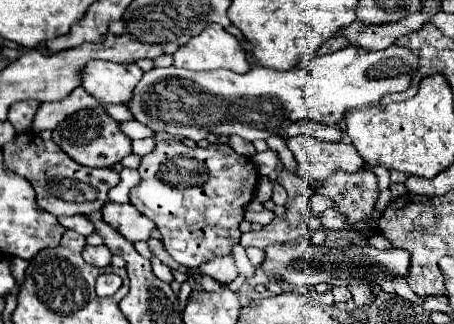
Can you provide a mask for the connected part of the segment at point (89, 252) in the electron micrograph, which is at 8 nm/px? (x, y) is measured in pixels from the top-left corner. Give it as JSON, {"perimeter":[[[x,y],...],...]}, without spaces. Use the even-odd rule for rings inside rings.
{"perimeter":[[[86,245],[82,257],[84,257],[84,261],[88,261],[94,267],[108,267],[110,259],[112,259],[112,251],[106,245],[100,245],[100,247]]]}

